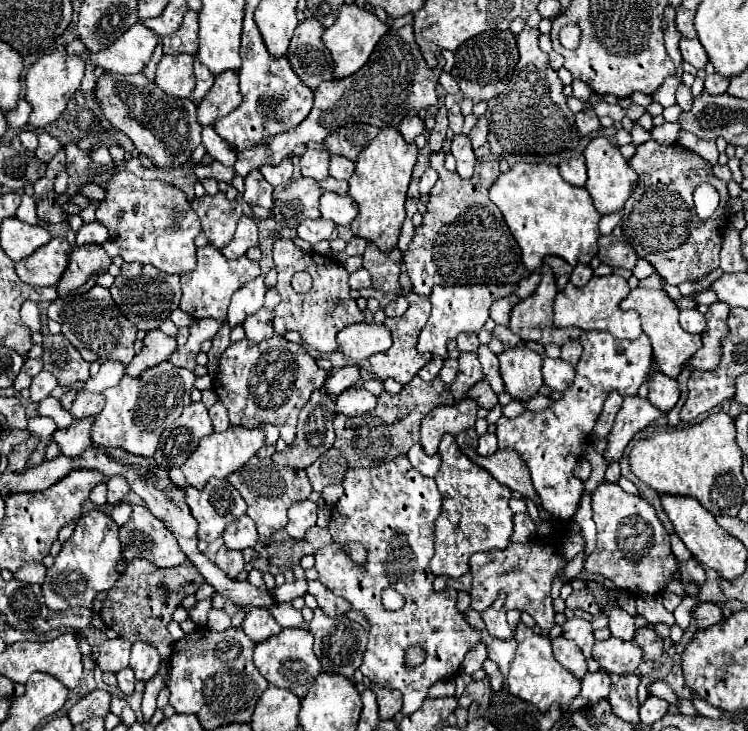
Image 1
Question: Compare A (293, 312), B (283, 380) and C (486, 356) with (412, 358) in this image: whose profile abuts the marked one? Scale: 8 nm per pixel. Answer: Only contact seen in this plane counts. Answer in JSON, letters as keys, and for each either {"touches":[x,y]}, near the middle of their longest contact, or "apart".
{"A":"apart","B":"apart","C":"apart"}

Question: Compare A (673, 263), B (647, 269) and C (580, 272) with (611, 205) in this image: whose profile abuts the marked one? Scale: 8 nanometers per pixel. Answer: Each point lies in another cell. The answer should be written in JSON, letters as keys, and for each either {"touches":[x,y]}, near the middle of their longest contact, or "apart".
{"A":{"touches":[635,186]},"B":"apart","C":"apart"}

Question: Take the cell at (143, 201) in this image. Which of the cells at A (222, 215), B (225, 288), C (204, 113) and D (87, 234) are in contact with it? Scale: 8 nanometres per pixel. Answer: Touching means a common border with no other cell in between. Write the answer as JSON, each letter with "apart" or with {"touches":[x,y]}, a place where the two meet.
{"A":{"touches":[197,215]},"B":{"touches":[195,264]},"C":"apart","D":{"touches":[105,227]}}

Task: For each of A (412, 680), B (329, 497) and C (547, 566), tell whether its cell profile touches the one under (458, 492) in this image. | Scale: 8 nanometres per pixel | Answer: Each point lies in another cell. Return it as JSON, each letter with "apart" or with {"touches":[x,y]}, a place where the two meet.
{"A":{"touches":[433,526]},"B":"apart","C":{"touches":[484,551]}}

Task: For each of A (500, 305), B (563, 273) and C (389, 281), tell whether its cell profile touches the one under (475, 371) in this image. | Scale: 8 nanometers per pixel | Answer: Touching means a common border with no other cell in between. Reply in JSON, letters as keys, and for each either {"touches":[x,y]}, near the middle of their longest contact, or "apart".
{"A":"apart","B":"apart","C":"apart"}

